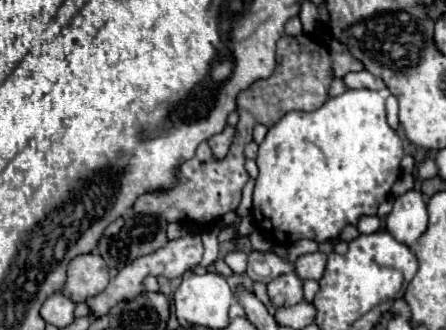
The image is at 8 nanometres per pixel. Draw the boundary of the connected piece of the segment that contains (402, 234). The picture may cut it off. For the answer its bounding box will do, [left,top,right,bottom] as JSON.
[386,189,428,245]

